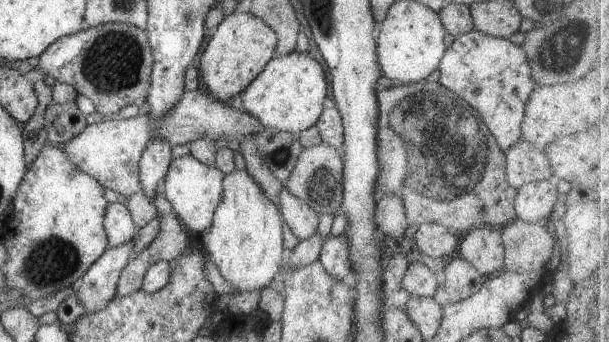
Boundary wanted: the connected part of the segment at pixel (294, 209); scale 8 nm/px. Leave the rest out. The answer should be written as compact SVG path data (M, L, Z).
M285 187L279 193L278 209L284 223L291 229L297 239L304 241L317 234L320 215L311 208L311 205L307 205L299 197L291 195Z

